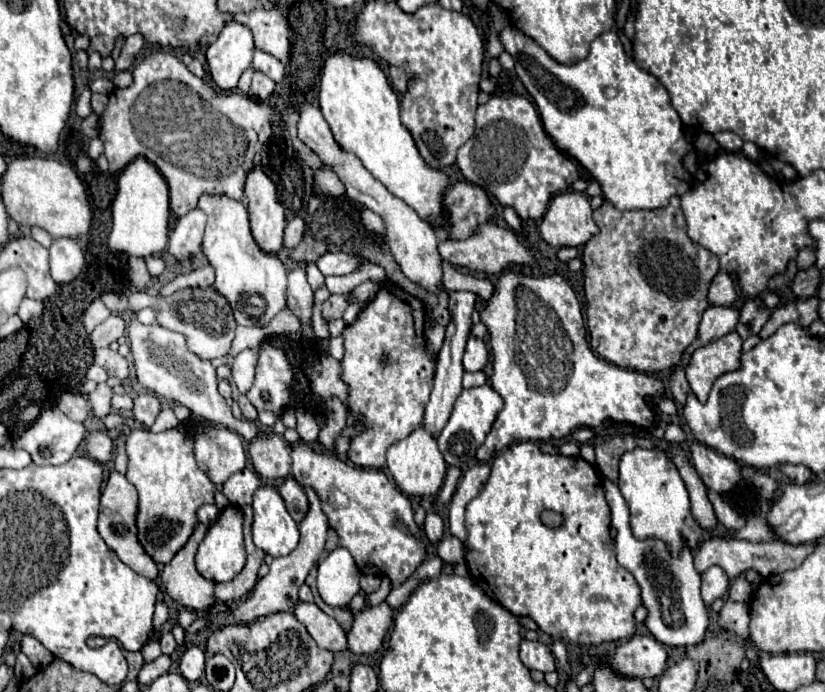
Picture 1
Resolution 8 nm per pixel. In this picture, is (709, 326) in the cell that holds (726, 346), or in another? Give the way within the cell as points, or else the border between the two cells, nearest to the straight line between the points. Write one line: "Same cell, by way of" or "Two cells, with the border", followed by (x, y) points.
Two cells, with the border (689, 364), (692, 354), (698, 348), (702, 348), (702, 346), (710, 344), (714, 340), (719, 340), (722, 336), (728, 335), (728, 332), (736, 329)

